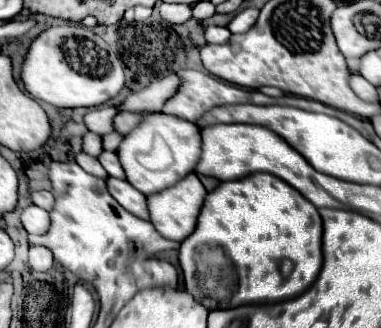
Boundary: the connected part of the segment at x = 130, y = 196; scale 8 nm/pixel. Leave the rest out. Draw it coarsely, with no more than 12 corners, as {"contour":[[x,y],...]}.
{"contour":[[107,178],[111,196],[133,216],[149,220],[147,198],[127,180]]}

